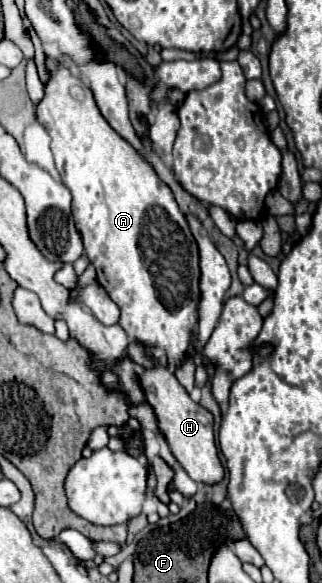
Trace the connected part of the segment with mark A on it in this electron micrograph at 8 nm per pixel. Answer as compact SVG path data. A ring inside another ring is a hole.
M48 58L50 82L46 84L44 100L38 104L38 122L52 138L52 154L56 168L62 176L62 184L72 192L72 216L78 232L82 234L86 254L96 268L98 284L120 308L120 326L132 340L142 346L162 348L168 356L168 364L182 366L196 326L198 326L198 302L200 302L200 268L198 246L188 228L184 214L180 212L168 186L160 182L154 168L102 118L90 88L70 74L68 68Z

